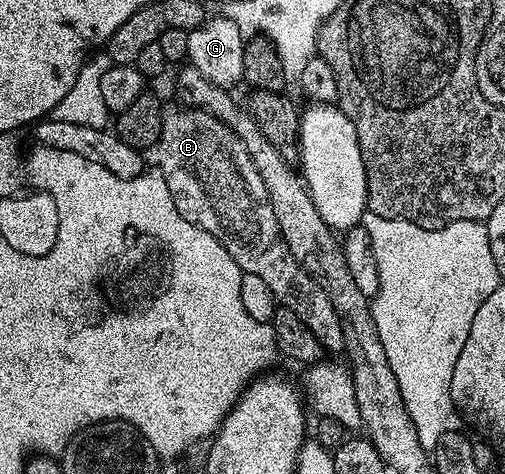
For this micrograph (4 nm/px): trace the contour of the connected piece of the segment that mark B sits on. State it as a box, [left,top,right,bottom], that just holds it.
[158,107,343,353]

